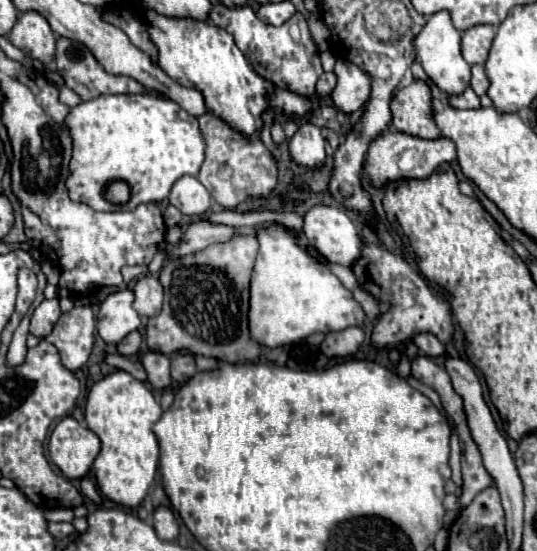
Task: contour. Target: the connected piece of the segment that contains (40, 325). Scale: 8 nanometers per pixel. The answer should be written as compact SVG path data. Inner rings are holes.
M58 298L52 300L44 300L32 314L30 320L30 334L44 338L46 334L50 334L50 330L54 328L54 322L58 322L60 318L60 306L58 306Z

